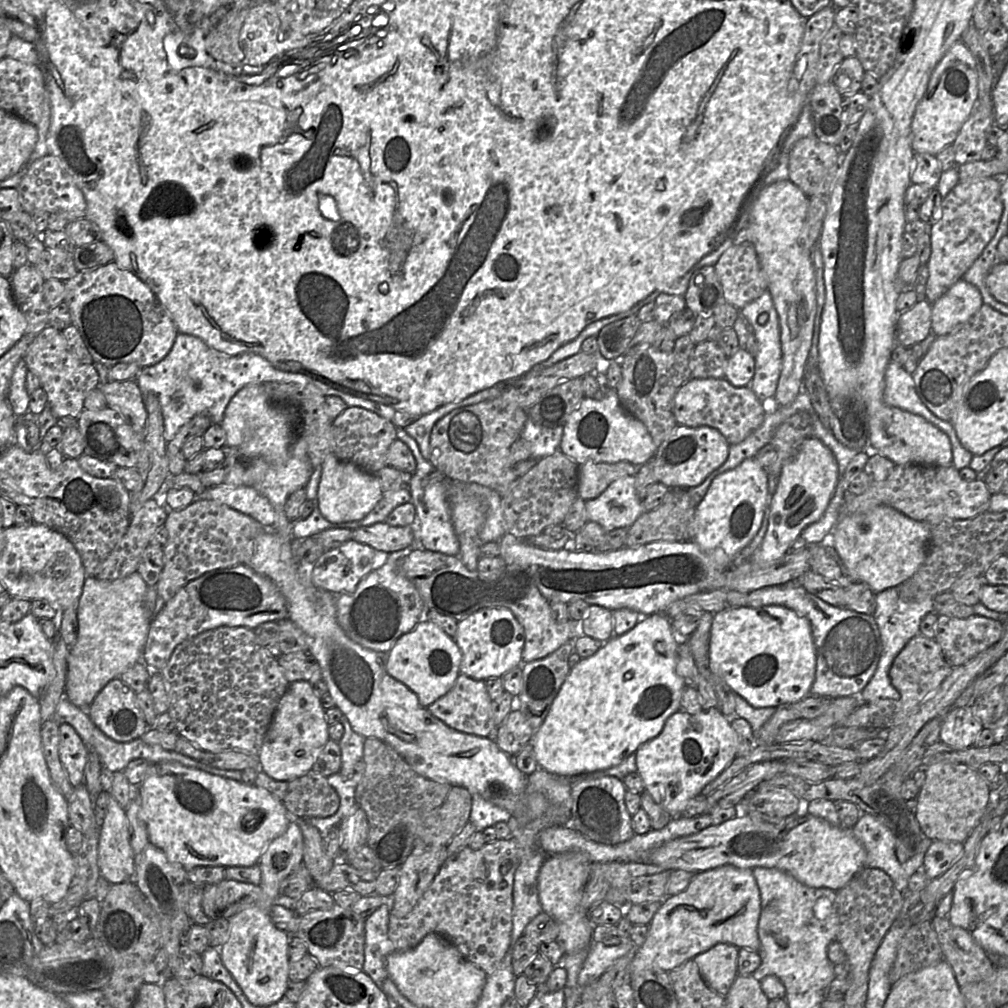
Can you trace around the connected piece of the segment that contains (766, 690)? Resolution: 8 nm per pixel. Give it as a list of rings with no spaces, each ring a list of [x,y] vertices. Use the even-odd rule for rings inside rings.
[[[779,605],[735,607],[715,613],[709,636],[709,664],[738,695],[755,708],[798,702],[810,694],[816,651],[809,620]]]

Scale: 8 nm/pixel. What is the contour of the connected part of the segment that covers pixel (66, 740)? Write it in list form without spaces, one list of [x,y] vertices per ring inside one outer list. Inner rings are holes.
[[[68,723],[59,725],[58,754],[71,785],[76,787],[82,784],[88,748]]]

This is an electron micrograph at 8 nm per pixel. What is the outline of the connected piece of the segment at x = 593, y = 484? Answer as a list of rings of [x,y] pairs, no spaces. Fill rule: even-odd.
[[[588,461],[578,468],[577,494],[584,501],[600,496],[615,480],[635,476],[639,466],[628,462],[604,463]]]

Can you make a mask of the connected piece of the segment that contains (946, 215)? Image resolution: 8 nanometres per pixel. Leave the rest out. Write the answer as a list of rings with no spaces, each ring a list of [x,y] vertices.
[[[985,177],[958,182],[943,198],[941,216],[929,226],[931,255],[927,263],[928,280],[921,298],[925,298],[930,304],[938,300],[957,280],[963,277],[995,235],[1004,208],[1000,196],[1001,183],[1002,178],[999,177]]]

